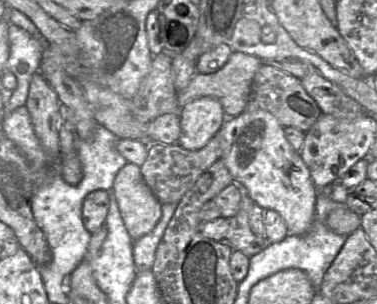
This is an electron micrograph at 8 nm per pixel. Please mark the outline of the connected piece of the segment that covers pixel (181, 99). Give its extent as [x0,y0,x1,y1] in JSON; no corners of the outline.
[177,51,261,118]

